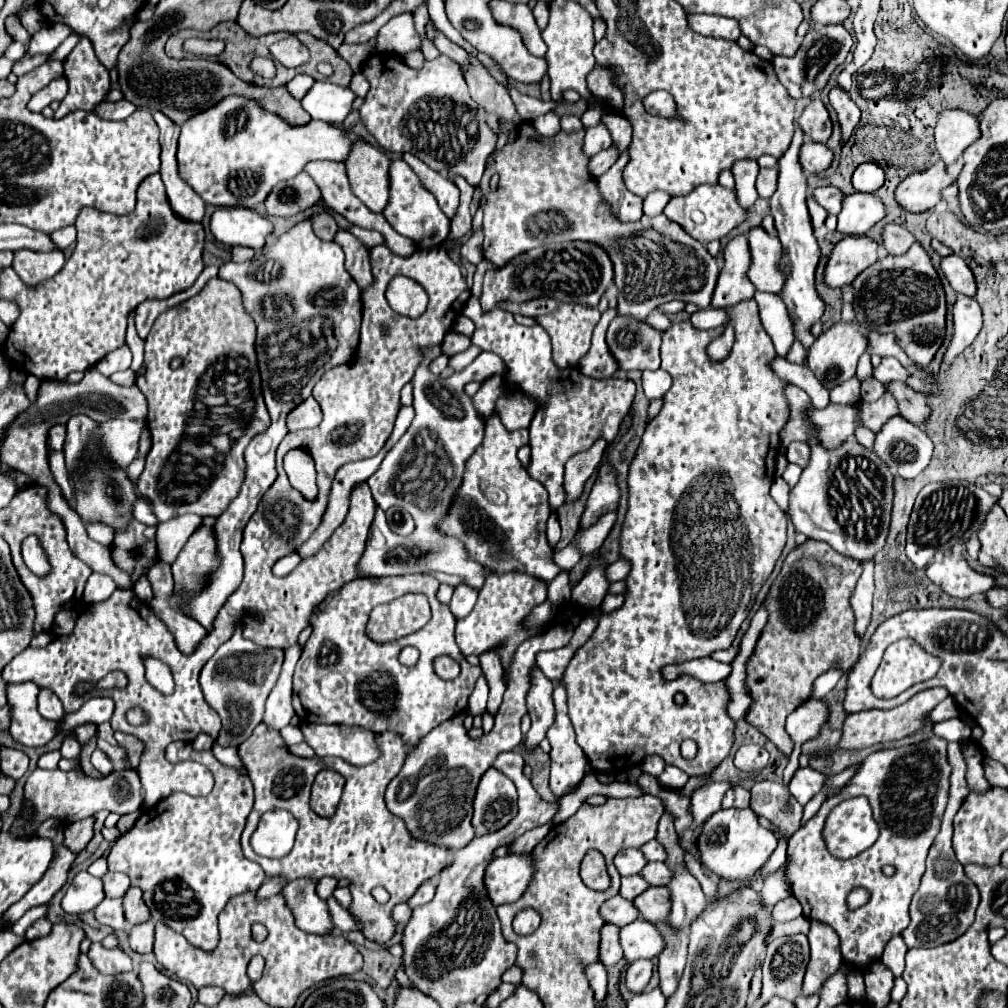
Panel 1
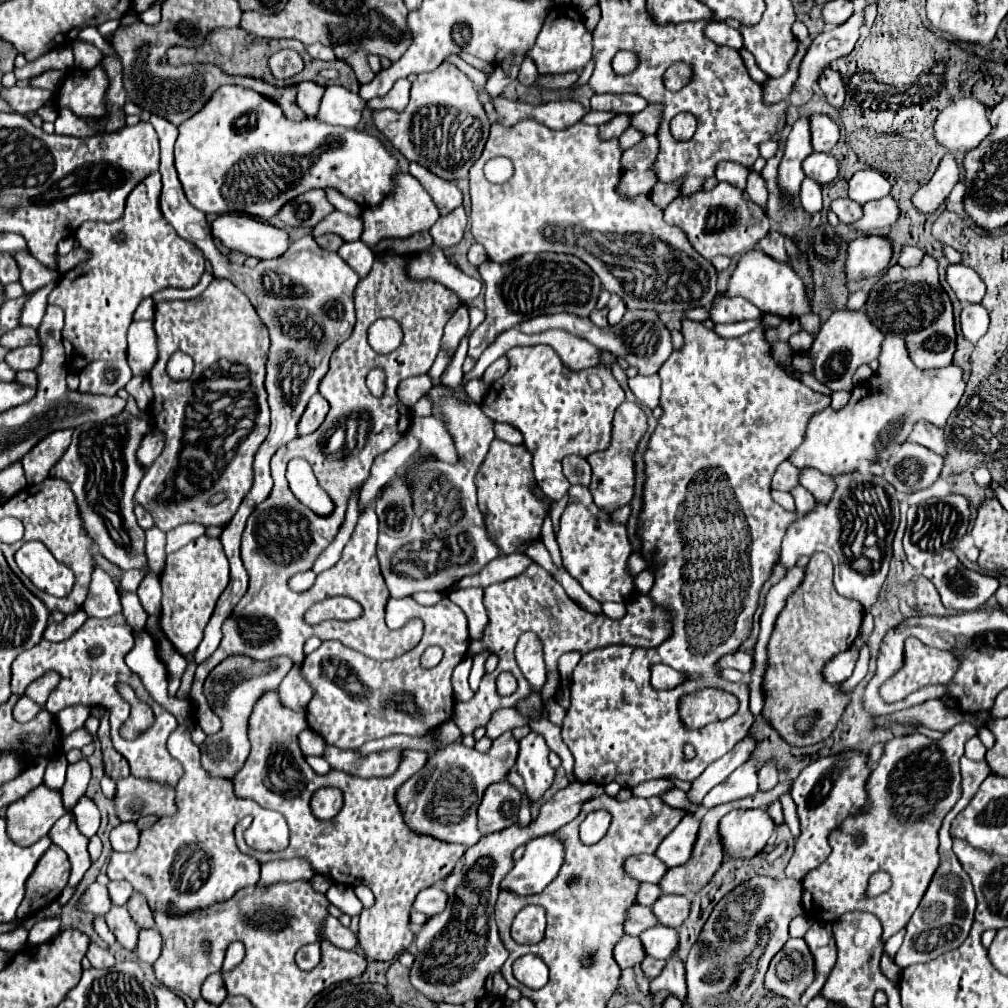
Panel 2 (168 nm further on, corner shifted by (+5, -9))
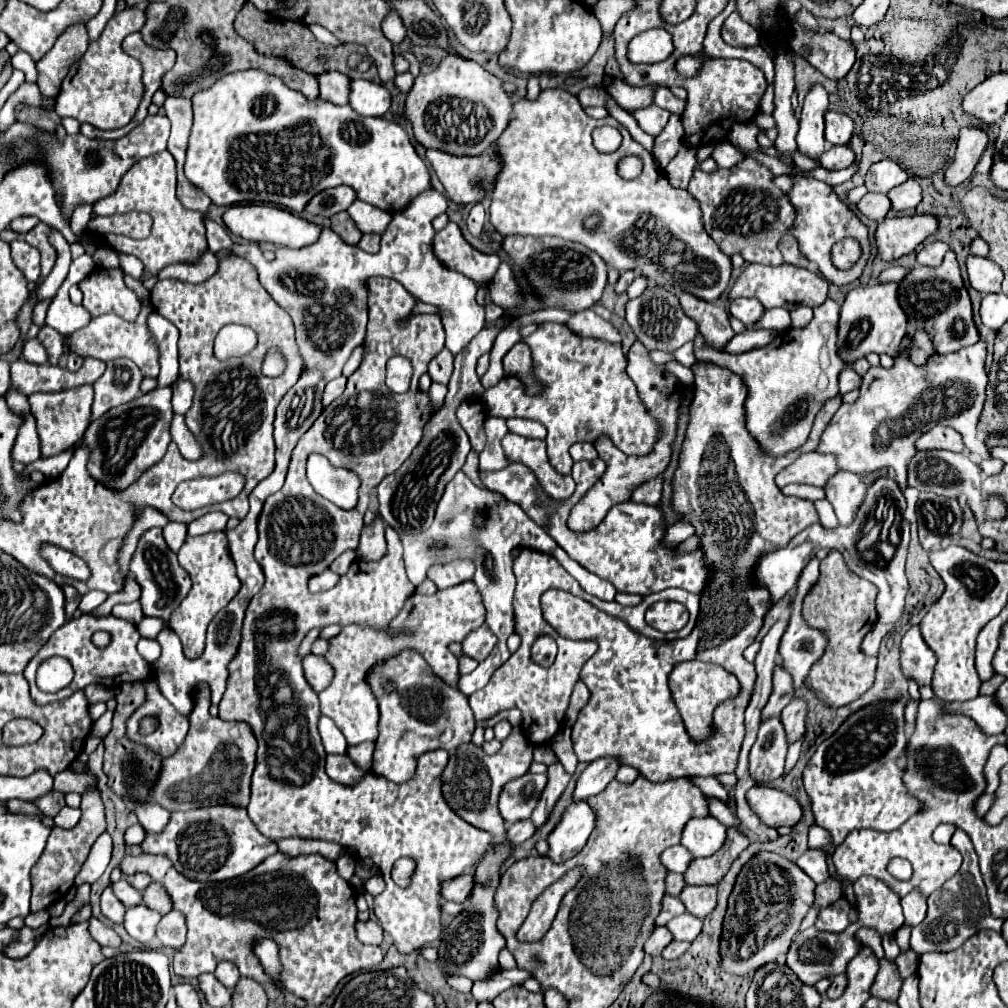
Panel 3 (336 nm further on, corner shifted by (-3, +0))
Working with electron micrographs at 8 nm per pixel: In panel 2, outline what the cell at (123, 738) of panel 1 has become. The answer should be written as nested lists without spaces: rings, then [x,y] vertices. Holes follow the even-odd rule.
[[[106,709],[98,728],[98,739],[101,743],[102,757],[104,757],[104,773],[110,779],[122,779],[130,775],[130,769],[128,769],[128,761],[124,761],[124,757],[116,753],[116,749],[112,747],[109,715],[110,712]]]

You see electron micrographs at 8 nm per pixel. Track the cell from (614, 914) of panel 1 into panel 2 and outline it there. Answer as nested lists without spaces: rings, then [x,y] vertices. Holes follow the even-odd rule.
[[[634,905],[634,907],[628,911],[624,929],[626,929],[628,935],[640,935],[644,929],[654,927],[656,923],[658,923],[658,921],[656,921],[656,915],[652,913],[652,907]]]

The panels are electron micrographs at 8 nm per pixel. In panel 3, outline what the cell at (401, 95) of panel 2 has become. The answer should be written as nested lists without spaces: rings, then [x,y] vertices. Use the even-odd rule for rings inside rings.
[[[410,72],[396,74],[396,78],[394,78],[394,86],[396,86],[400,92],[408,94],[408,92],[412,90],[412,86],[414,86],[414,76],[412,76]]]

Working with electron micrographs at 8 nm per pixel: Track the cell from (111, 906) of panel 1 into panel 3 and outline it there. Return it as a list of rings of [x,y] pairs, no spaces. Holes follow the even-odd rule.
[[[144,904],[130,906],[126,908],[126,914],[124,914],[124,928],[134,940],[142,944],[150,944],[150,940],[156,934],[156,924],[160,922],[160,918],[162,916],[158,912],[152,912]]]

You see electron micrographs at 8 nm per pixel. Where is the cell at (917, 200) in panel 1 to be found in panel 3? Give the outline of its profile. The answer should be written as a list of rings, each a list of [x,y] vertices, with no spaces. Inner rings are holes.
[[[962,128],[960,136],[958,136],[956,154],[954,154],[954,160],[950,162],[950,166],[946,168],[944,182],[948,186],[958,186],[966,178],[970,178],[976,162],[980,160],[982,152],[986,148],[986,144],[988,144],[988,136],[982,130]]]

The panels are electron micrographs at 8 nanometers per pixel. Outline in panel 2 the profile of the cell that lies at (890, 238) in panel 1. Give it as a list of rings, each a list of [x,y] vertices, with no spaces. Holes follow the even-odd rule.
[[[904,247],[902,255],[900,255],[900,265],[902,267],[916,267],[922,259],[924,259],[924,249],[918,249],[918,247]]]

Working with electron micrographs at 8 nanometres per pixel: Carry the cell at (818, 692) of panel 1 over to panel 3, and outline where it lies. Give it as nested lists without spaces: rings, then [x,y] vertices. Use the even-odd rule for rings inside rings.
[[[876,624],[866,636],[864,636],[864,640],[862,640],[862,650],[864,650],[864,654],[868,654],[868,656],[878,656],[878,646],[880,646],[880,640],[884,638],[884,634],[888,632],[892,628],[892,624]]]

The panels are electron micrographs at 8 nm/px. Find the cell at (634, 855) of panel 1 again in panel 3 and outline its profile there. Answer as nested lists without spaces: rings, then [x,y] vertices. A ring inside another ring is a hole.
[[[670,846],[660,854],[660,862],[668,872],[684,872],[688,868],[688,864],[692,862],[692,854],[688,850],[684,850],[682,846]]]

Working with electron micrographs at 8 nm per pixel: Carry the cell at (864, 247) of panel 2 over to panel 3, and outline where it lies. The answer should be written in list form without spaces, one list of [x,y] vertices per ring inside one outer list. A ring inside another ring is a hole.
[[[928,214],[902,216],[902,218],[884,218],[876,228],[876,256],[884,262],[898,260],[904,254],[910,254],[924,238],[936,232],[936,218]]]

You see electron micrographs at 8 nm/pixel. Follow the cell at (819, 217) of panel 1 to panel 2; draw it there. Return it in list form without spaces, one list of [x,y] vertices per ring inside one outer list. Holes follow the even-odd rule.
[[[806,177],[802,181],[802,185],[800,185],[800,201],[802,201],[804,209],[810,215],[820,213],[822,211],[822,187],[820,187],[820,183]]]

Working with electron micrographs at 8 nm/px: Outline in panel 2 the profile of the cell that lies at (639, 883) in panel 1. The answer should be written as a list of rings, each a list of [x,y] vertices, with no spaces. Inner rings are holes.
[[[642,883],[640,889],[638,889],[638,903],[640,903],[640,905],[652,905],[660,895],[662,895],[660,885]]]

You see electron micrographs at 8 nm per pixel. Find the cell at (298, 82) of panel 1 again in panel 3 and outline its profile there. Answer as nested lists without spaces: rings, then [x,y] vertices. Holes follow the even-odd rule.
[[[324,72],[316,76],[318,80],[318,88],[320,88],[320,98],[332,104],[346,104],[346,96],[348,96],[348,76],[340,74],[340,72]]]

